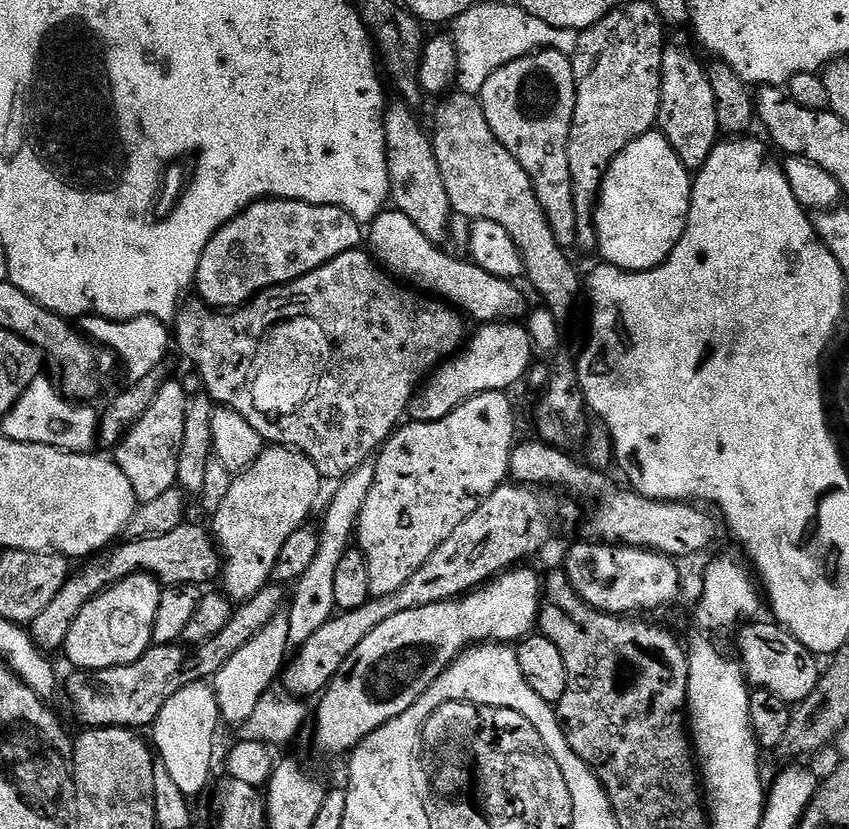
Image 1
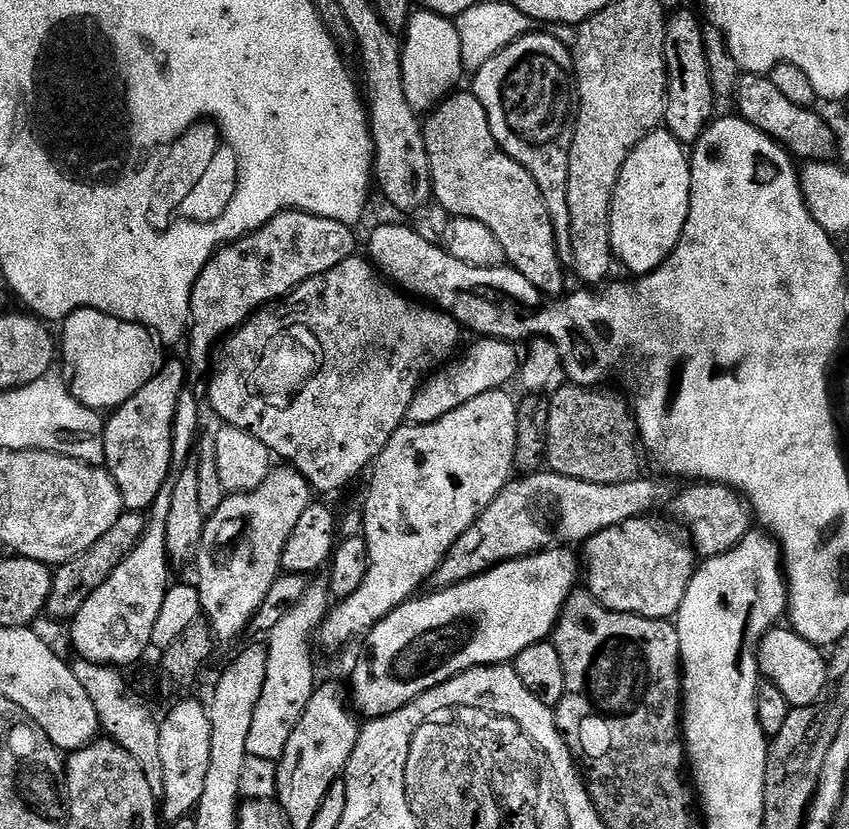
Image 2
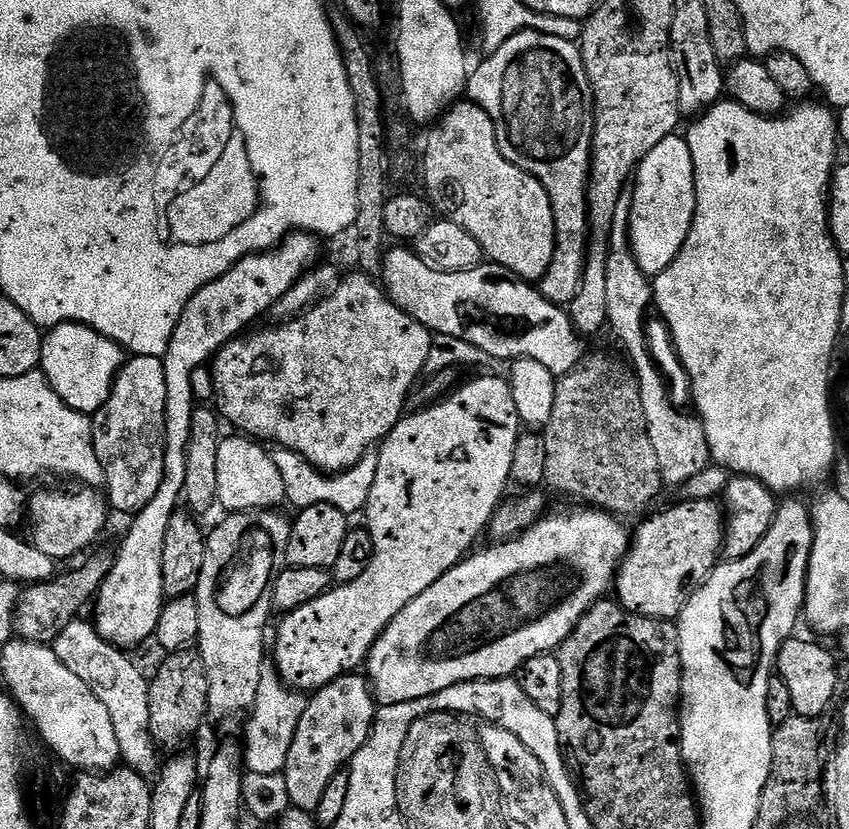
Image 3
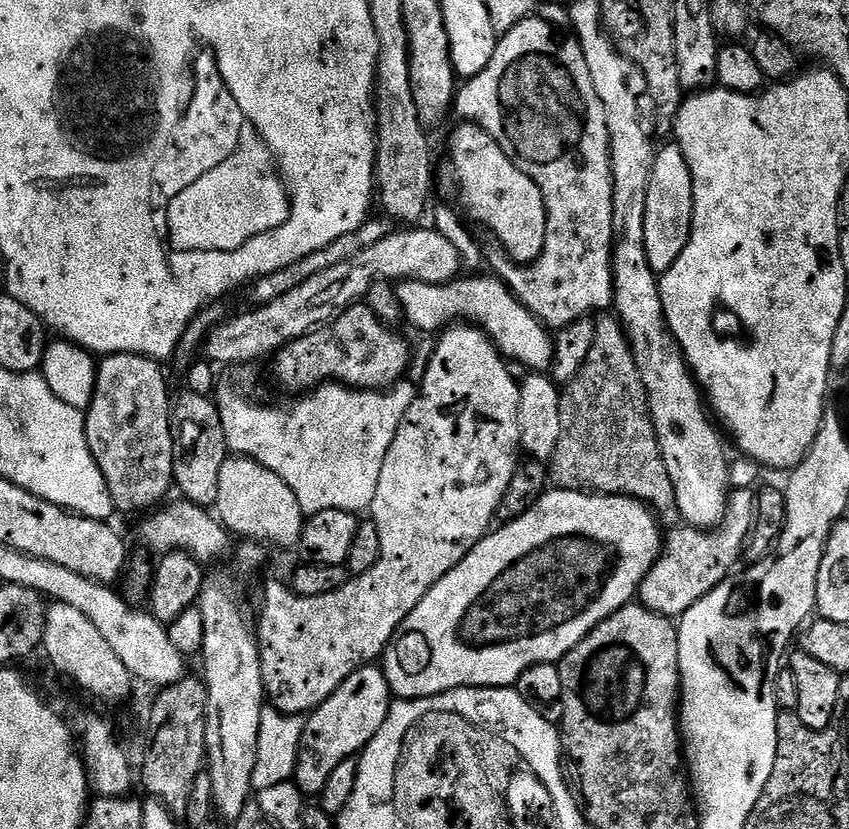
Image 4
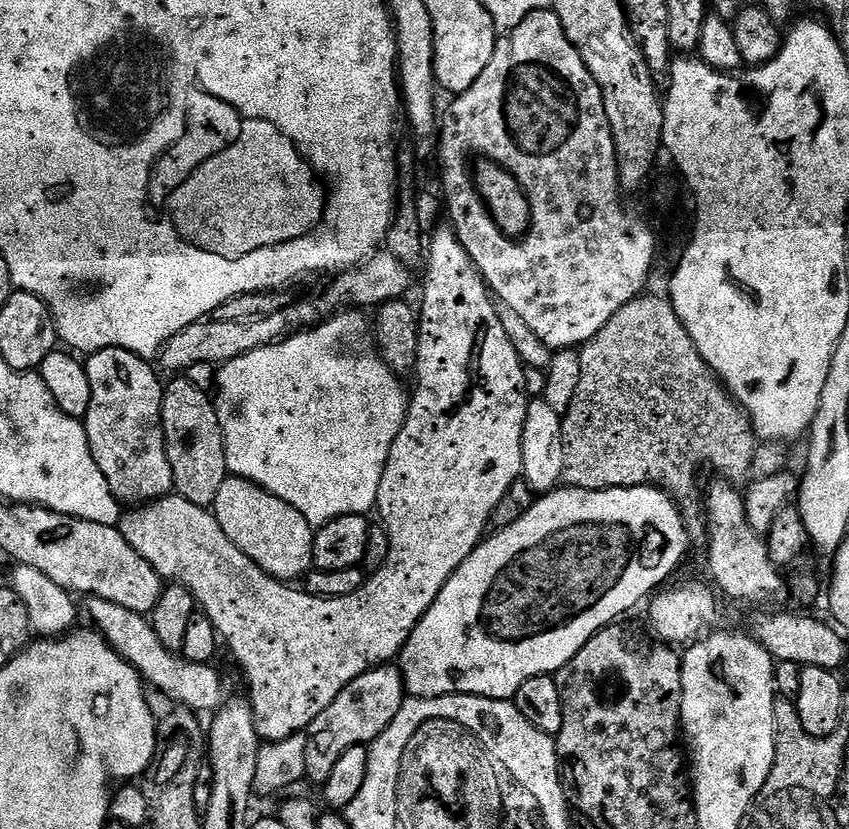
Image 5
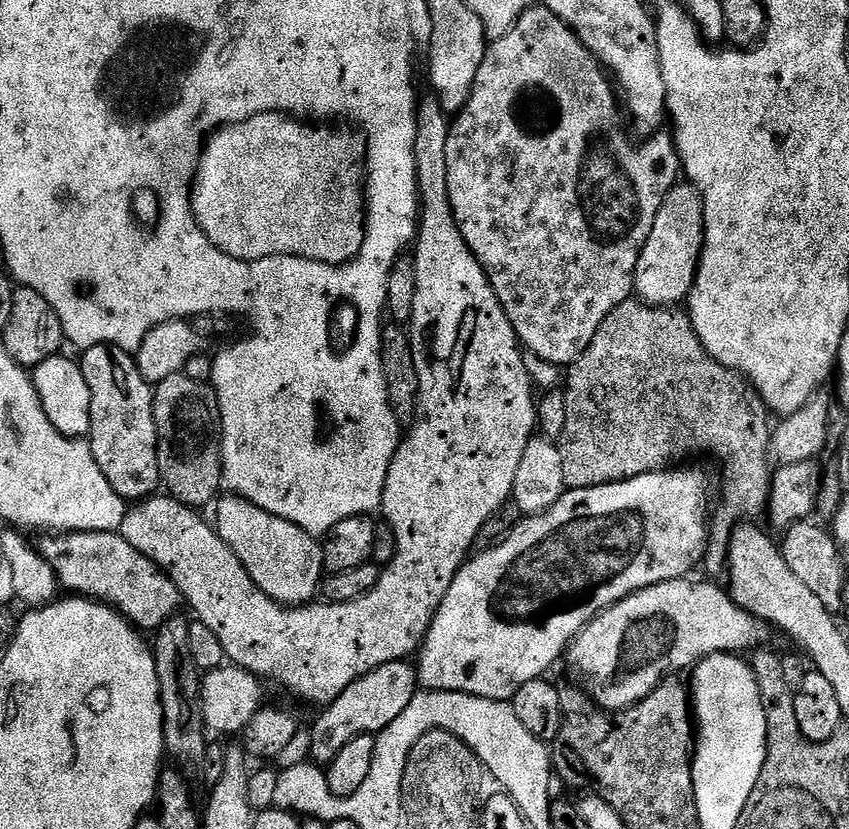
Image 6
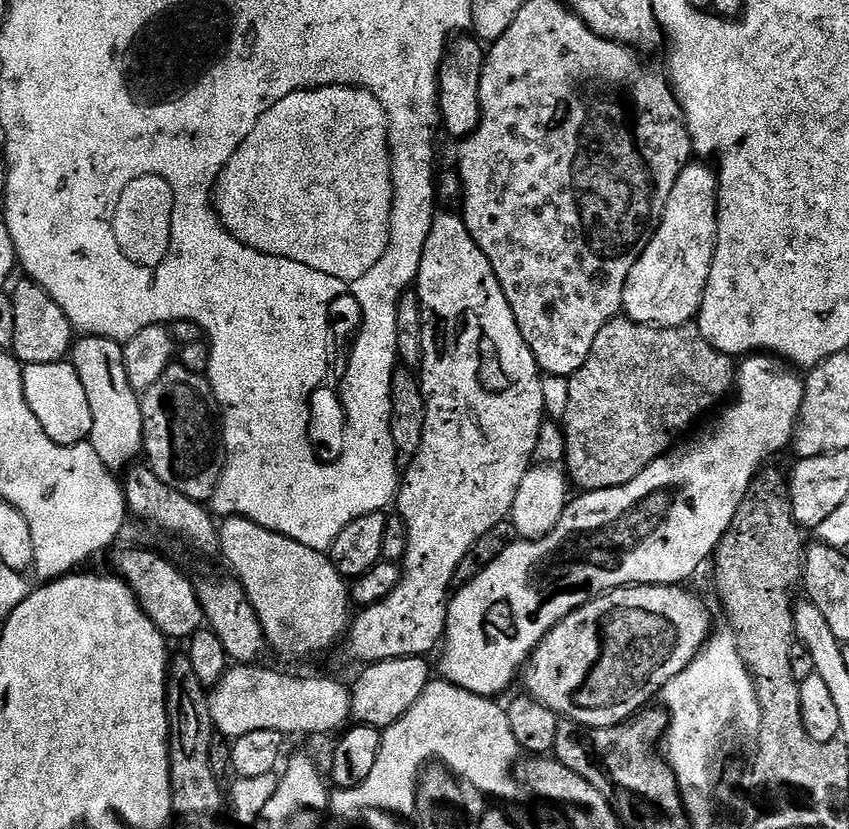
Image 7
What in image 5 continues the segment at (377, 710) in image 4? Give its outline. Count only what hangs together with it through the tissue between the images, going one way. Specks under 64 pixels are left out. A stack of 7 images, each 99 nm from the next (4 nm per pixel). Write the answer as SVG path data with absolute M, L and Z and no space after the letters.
M399 667L371 668L366 674L354 678L354 682L341 690L338 698L334 698L334 702L330 702L314 722L310 722L306 742L307 783L324 785L326 778L330 778L330 770L334 770L334 762L338 762L350 746L367 746L376 740L378 734L394 722L394 714L398 714L405 699L404 680L400 677Z

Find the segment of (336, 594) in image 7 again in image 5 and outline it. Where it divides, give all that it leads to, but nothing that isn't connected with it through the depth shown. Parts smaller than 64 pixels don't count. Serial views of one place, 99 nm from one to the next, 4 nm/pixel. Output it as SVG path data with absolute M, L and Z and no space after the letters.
M234 475L222 482L222 490L218 490L218 498L214 498L211 513L216 517L218 526L222 526L222 534L246 554L268 576L285 582L296 582L305 574L313 571L312 537L313 525L306 522L290 502L282 502L274 494L270 494L249 480Z

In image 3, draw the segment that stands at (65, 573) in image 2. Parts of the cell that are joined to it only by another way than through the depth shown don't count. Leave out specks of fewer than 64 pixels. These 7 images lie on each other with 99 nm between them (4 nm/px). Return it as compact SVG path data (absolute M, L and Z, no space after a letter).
M104 552L101 556L92 556L81 568L73 572L57 575L43 584L25 587L20 594L20 601L16 607L16 623L14 632L19 639L29 640L35 644L52 646L59 636L59 632L77 620L83 608L95 601L104 579L112 569L113 553Z

